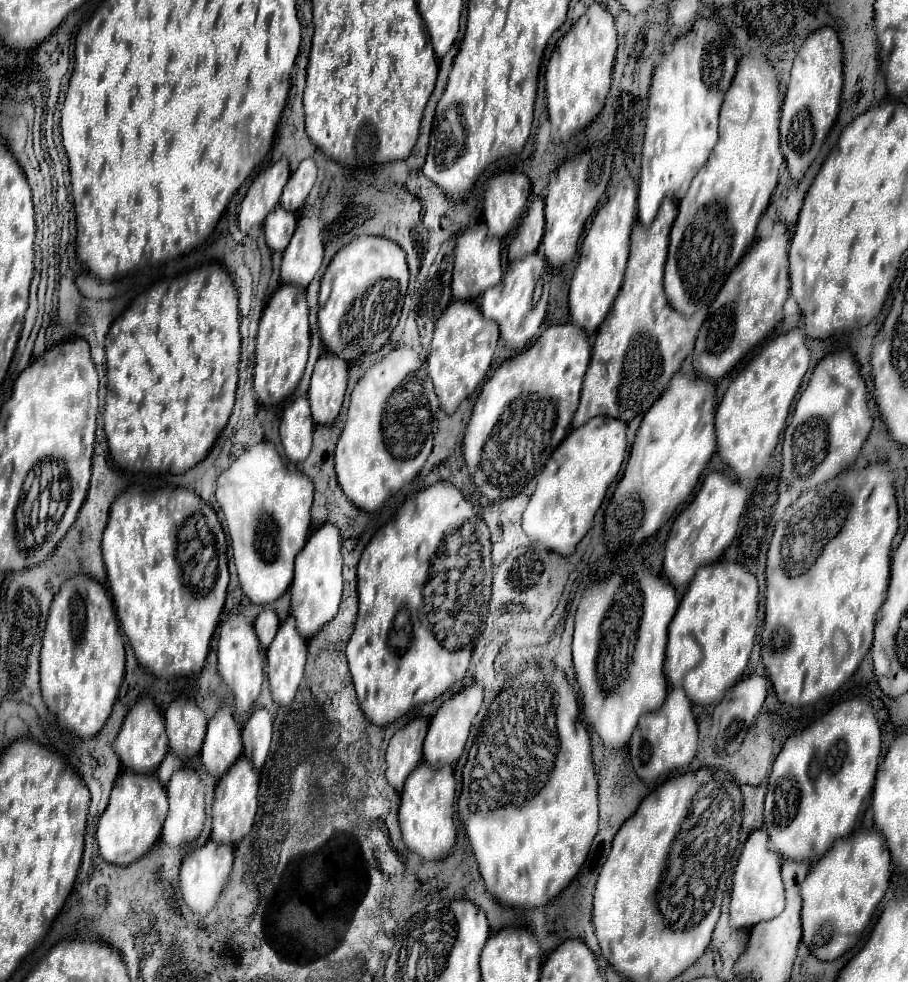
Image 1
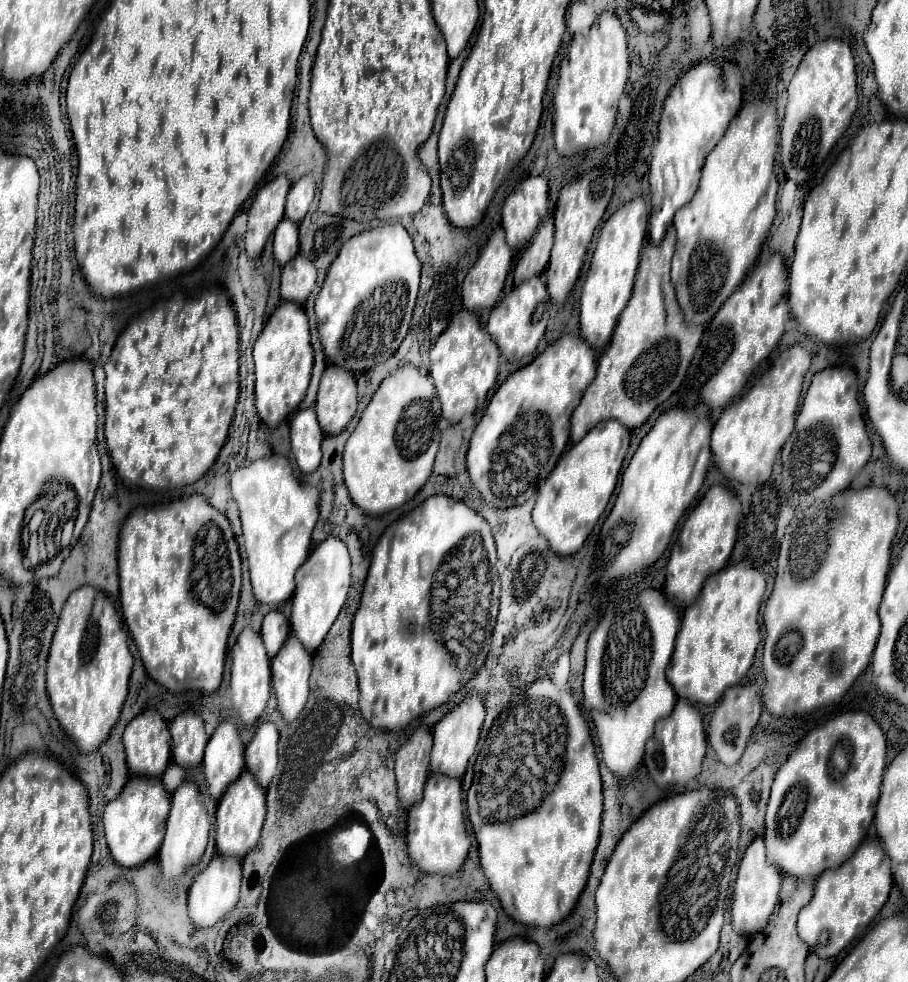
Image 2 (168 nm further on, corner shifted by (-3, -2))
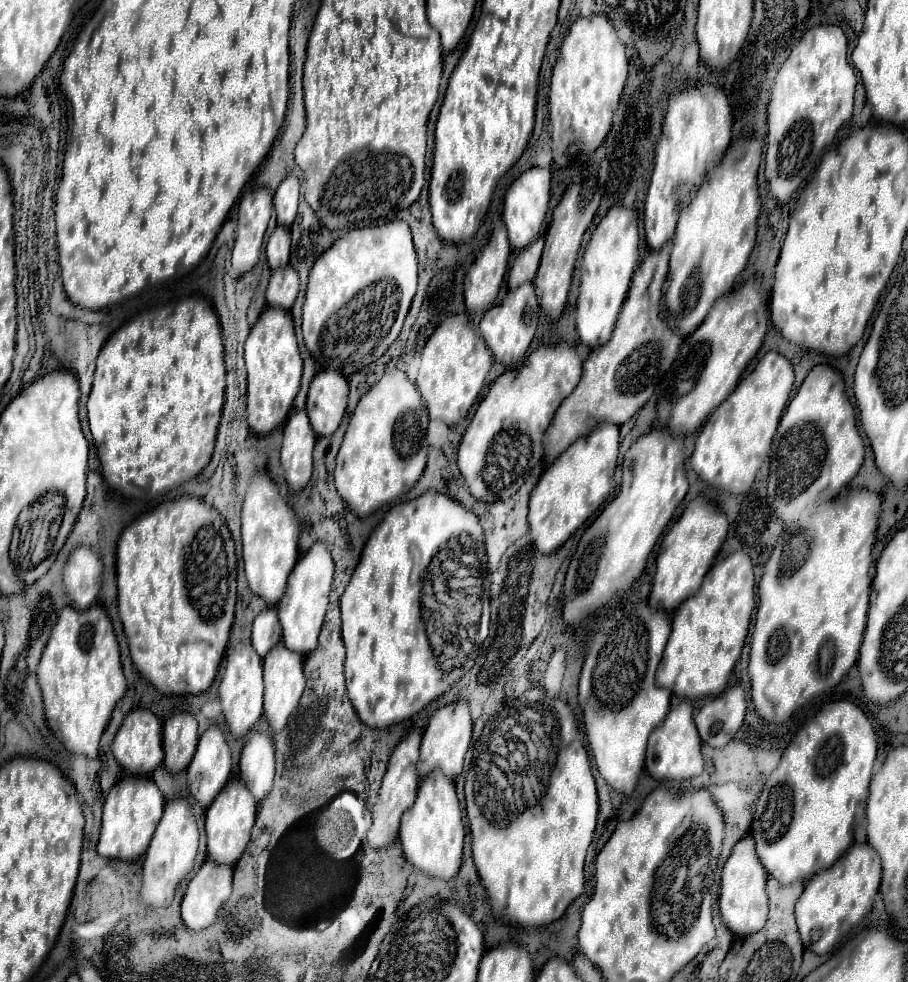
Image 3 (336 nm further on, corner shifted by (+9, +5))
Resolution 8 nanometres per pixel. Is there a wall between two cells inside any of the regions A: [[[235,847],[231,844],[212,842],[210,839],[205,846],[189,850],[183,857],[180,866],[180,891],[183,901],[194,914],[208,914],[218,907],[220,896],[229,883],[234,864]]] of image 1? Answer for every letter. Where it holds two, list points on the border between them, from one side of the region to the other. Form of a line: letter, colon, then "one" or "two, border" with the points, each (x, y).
A: one

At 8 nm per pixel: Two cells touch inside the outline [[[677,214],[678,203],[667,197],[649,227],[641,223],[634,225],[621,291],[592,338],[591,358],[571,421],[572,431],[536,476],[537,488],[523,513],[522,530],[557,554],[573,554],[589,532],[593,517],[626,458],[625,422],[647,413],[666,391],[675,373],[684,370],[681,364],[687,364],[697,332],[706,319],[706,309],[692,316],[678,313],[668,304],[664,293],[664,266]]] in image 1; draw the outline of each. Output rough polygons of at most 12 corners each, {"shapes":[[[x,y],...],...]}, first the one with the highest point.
{"shapes":[[[678,203],[636,223],[572,429],[627,423],[684,370],[707,310],[668,304]],[[627,424],[572,429],[536,476],[525,534],[575,552],[619,474]]]}

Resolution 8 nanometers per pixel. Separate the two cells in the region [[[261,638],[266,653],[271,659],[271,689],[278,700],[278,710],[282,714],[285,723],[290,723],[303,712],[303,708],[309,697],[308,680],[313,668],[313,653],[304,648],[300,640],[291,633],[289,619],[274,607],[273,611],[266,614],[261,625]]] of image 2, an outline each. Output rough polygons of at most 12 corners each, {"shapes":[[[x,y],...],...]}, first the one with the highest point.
{"shapes":[[[278,607],[264,617],[261,638],[272,659],[291,634]],[[293,633],[271,659],[271,689],[285,723],[309,697],[313,653]]]}

